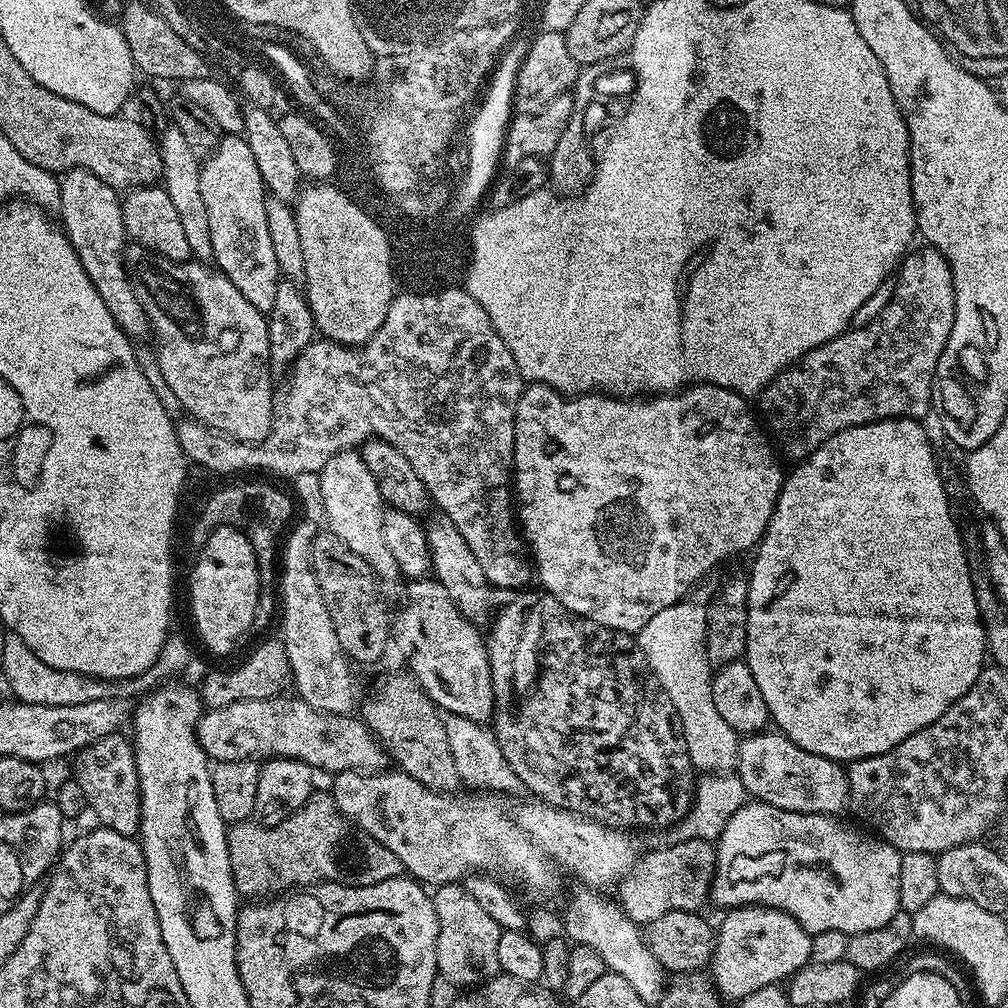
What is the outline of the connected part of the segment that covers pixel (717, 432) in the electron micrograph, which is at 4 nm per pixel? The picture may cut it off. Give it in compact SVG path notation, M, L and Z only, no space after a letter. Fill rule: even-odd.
M529 383L524 392L518 398L518 410L516 411L516 421L514 422L514 458L512 459L512 470L514 473L514 492L518 497L518 524L522 529L522 535L530 549L531 559L534 561L534 572L544 583L543 591L549 596L553 596L566 610L578 614L582 618L590 618L607 628L613 628L619 632L638 634L654 614L659 614L661 610L666 610L666 606L674 606L680 600L685 599L697 587L696 584L711 568L716 567L727 556L734 552L744 552L755 549L759 545L760 539L764 536L764 531L768 529L768 523L772 517L772 512L776 508L776 500L780 496L780 488L786 479L785 473L780 473L780 464L776 461L777 453L770 443L769 437L762 431L758 423L758 416L755 411L748 409L749 401L736 392L731 392L729 388L714 386L713 384L693 384L679 392L671 394L652 394L647 398L621 398L607 394L585 394L583 396L565 396L562 392L555 392L550 386L545 384Z

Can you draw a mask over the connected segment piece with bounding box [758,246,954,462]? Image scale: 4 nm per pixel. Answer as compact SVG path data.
M931 246L923 247L917 252L909 251L900 261L894 276L894 294L886 302L886 310L870 326L845 330L830 342L810 350L801 360L780 371L759 393L759 419L775 447L781 453L784 451L792 462L814 454L822 442L847 428L872 424L875 420L923 421L924 415L933 411L932 381L936 378L938 358L954 326L954 282L947 258Z

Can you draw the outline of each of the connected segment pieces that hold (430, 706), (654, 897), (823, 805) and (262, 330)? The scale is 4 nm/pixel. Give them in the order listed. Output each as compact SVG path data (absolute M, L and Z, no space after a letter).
M407 671L388 672L372 684L359 715L399 771L435 792L452 794L462 781L450 750L445 717Z
M682 840L668 846L645 851L618 885L620 909L635 924L650 925L662 918L662 914L674 910L700 912L703 904L709 903L712 880L716 876L717 845L710 840Z
M765 730L745 735L738 744L736 765L742 786L753 801L769 804L778 810L790 810L802 814L822 814L823 816L843 813L843 808L849 807L850 793L845 765L802 750L802 746L790 742L790 738L786 738L779 731Z
M132 242L124 250L124 268L128 271L128 281L132 284L132 290L138 298L138 302L142 304L142 310L146 310L151 339L156 339L157 345L155 344L154 351L158 366L162 366L162 374L166 377L166 382L174 389L181 409L191 419L199 420L206 427L227 436L230 440L238 440L249 446L259 444L266 438L266 434L270 434L274 415L274 391L272 392L274 376L270 371L270 338L268 337L267 315L258 311L254 306L250 306L250 302L246 302L246 297L238 291L238 286L234 286L234 282L230 282L230 278L226 278L224 272L208 262L201 262L195 258L168 260L165 256L158 256L148 248L143 248L141 244Z

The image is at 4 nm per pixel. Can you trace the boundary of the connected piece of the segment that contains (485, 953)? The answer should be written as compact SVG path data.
M463 883L442 884L431 893L438 914L438 962L436 971L458 986L479 986L501 975L498 938L501 926L467 893Z

